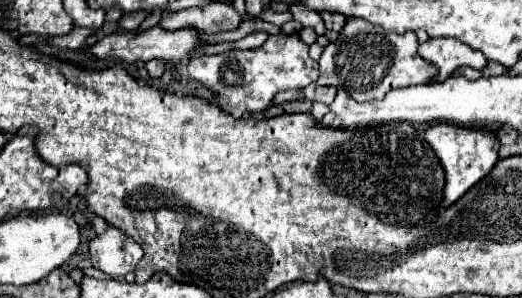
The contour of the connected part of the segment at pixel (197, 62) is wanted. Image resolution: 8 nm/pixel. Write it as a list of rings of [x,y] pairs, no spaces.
[[[269,35],[269,39],[257,49],[235,49],[221,55],[195,57],[187,65],[191,79],[199,81],[207,89],[215,91],[221,99],[221,107],[233,107],[245,103],[251,113],[263,113],[271,99],[289,89],[303,89],[309,83],[315,83],[319,77],[319,65],[309,57],[309,45],[299,39],[299,35]]]

